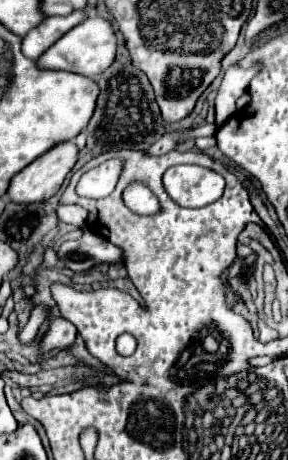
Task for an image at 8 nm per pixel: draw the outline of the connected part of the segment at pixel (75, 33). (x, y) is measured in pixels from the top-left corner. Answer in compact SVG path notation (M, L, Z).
M89 16L81 24L71 28L65 36L61 36L43 54L43 58L37 60L37 66L43 66L45 70L65 70L93 78L97 74L103 74L103 70L111 66L111 62L115 60L115 52L117 52L117 36L111 22L101 16Z

